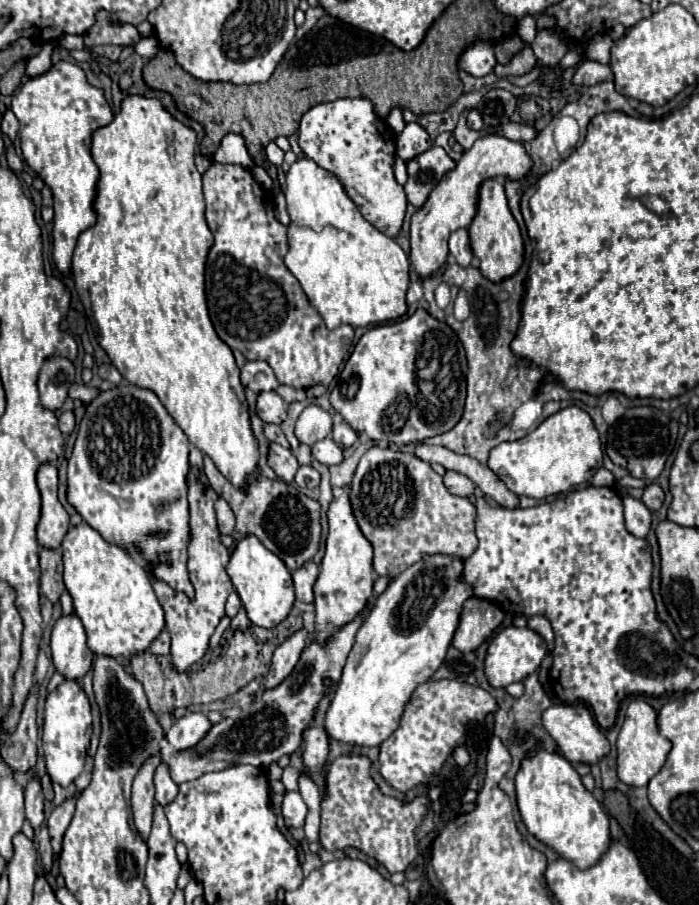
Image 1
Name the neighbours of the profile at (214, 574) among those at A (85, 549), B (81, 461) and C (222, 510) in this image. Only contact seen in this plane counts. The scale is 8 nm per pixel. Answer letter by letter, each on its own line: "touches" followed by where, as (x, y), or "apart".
A: touches (155, 594)
B: touches (186, 550)
C: touches (216, 517)

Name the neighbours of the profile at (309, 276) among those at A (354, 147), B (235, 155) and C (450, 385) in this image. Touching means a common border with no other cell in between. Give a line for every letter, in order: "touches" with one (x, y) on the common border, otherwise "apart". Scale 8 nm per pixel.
A: touches (350, 197)
B: apart
C: touches (385, 322)

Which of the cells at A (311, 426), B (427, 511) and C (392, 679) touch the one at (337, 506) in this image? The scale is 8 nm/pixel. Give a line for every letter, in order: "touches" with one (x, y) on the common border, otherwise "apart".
A: apart
B: touches (361, 532)
C: touches (369, 604)

